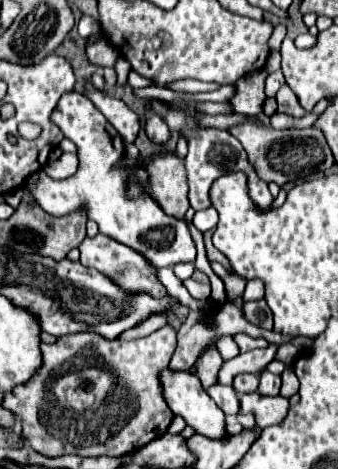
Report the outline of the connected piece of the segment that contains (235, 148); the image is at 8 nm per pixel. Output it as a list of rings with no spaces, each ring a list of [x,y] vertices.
[[[153,100],[151,106],[165,118],[165,122],[171,124],[171,130],[179,130],[183,134],[187,134],[189,140],[189,160],[187,160],[187,178],[189,178],[189,202],[193,210],[203,210],[211,206],[211,198],[209,198],[209,190],[211,184],[215,182],[215,178],[219,178],[221,174],[229,174],[229,172],[243,172],[247,174],[247,188],[251,194],[251,200],[259,206],[259,208],[269,208],[273,202],[273,196],[267,188],[267,184],[255,174],[253,166],[247,160],[247,154],[241,146],[241,142],[237,138],[233,138],[231,134],[227,134],[227,130],[215,130],[215,128],[207,128],[207,130],[197,130],[197,112],[193,110],[195,104],[189,104],[181,110],[167,110],[167,106],[163,102]]]

